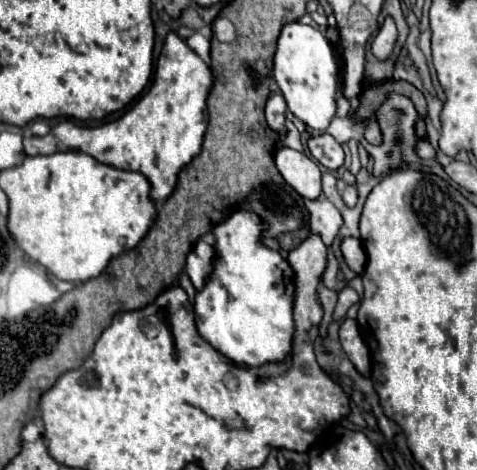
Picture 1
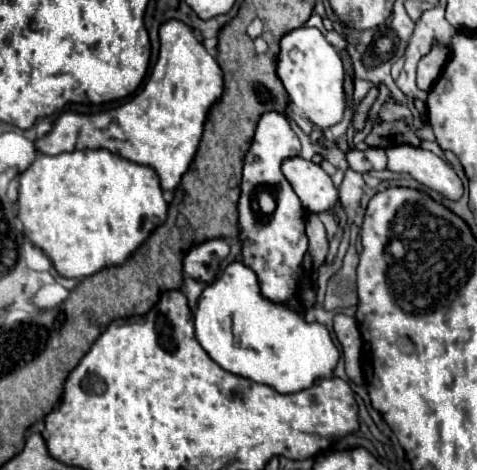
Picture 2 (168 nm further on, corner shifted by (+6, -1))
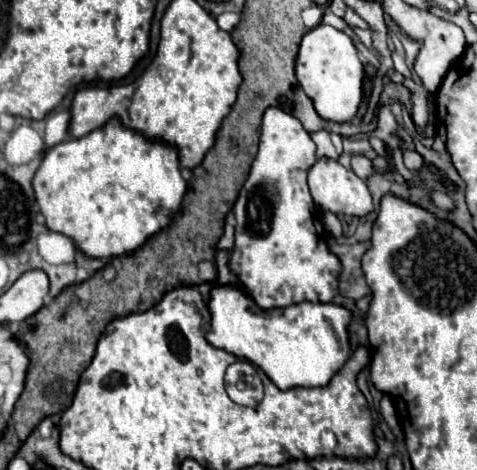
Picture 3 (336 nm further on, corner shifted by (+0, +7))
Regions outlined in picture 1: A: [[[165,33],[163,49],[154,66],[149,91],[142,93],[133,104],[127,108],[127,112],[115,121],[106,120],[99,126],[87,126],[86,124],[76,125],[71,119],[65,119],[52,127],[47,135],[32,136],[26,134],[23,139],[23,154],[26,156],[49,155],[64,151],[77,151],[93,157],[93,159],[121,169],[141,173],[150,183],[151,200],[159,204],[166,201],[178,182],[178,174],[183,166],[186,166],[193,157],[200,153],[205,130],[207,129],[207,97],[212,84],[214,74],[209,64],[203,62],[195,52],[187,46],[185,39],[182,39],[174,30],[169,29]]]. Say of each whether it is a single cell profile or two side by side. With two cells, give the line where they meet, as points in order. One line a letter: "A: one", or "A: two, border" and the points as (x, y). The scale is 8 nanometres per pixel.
A: one

